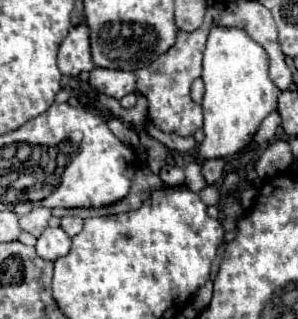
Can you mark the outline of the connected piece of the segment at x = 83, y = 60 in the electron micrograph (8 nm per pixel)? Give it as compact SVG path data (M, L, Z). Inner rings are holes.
M86 22L74 26L62 40L58 52L58 68L68 76L78 76L94 68L90 54L90 28L86 26Z

